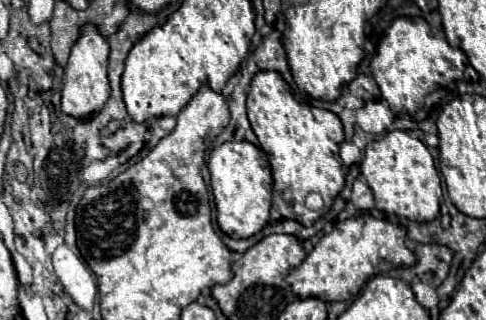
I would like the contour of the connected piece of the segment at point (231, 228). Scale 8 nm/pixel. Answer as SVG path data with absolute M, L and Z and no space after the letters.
M231 140L213 148L207 162L217 206L217 224L231 238L249 238L269 222L273 178L262 151L247 140Z

